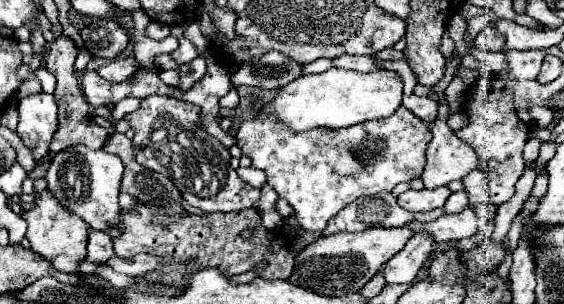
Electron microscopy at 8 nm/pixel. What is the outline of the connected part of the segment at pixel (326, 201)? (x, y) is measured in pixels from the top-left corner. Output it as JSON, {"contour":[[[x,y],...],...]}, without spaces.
{"contour":[[[255,102],[255,110],[257,114],[245,122],[241,122],[239,130],[237,130],[237,146],[241,148],[243,156],[249,156],[253,166],[263,170],[267,174],[267,184],[279,194],[279,198],[285,198],[293,208],[295,208],[295,218],[297,222],[301,224],[303,230],[309,230],[309,232],[321,232],[325,230],[329,218],[333,218],[339,210],[343,210],[347,204],[355,202],[357,198],[361,196],[373,196],[373,194],[381,194],[381,192],[391,192],[399,182],[409,182],[413,178],[419,178],[421,172],[423,172],[423,164],[425,164],[425,150],[427,150],[427,144],[431,142],[431,130],[429,130],[429,124],[425,124],[423,120],[419,120],[413,112],[409,112],[407,108],[399,108],[393,116],[389,118],[381,118],[381,120],[369,120],[369,122],[363,122],[363,124],[357,124],[357,126],[347,126],[347,128],[341,128],[341,130],[331,130],[331,128],[313,128],[313,130],[307,130],[307,132],[291,132],[285,124],[279,122],[279,118],[275,118],[273,114],[267,114],[265,108],[257,106]]]}

